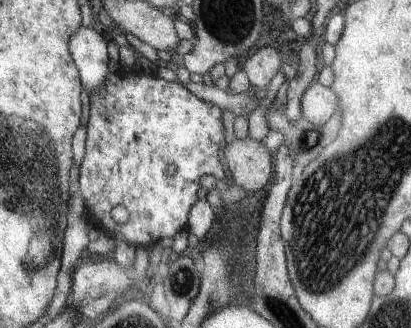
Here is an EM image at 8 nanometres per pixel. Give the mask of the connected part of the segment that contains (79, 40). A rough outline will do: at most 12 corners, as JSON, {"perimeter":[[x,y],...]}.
{"perimeter":[[80,26],[67,43],[86,93],[104,86],[102,36]]}

